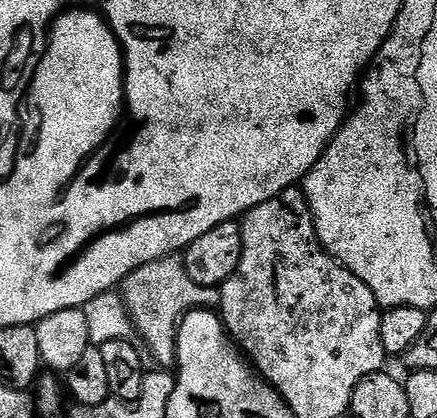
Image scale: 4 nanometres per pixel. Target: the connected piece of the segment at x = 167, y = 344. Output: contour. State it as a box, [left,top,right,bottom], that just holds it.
[121,255,219,368]

